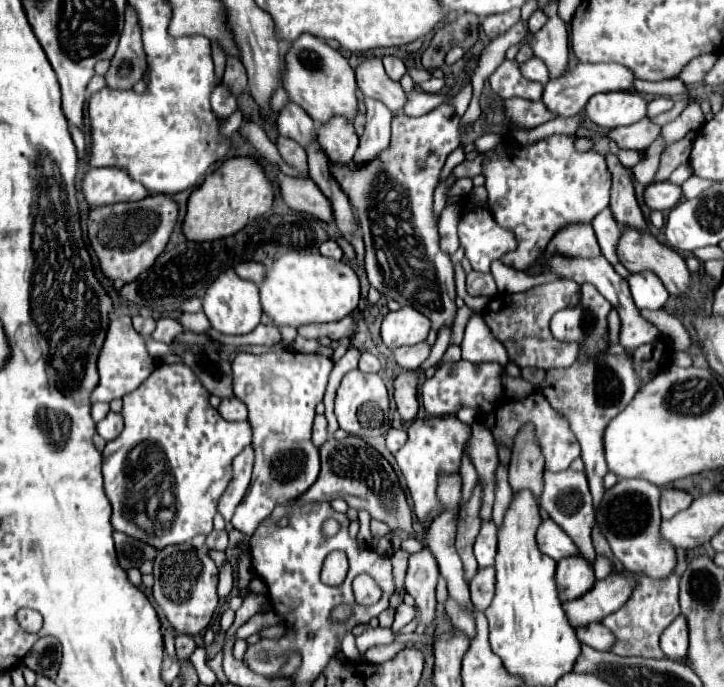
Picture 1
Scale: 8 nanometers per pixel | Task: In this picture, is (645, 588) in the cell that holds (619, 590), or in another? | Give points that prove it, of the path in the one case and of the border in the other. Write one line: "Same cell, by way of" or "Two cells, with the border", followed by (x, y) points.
Two cells, with the border (602, 623), (602, 619), (620, 610), (625, 605), (625, 602), (631, 597), (636, 579), (639, 579), (641, 576)

